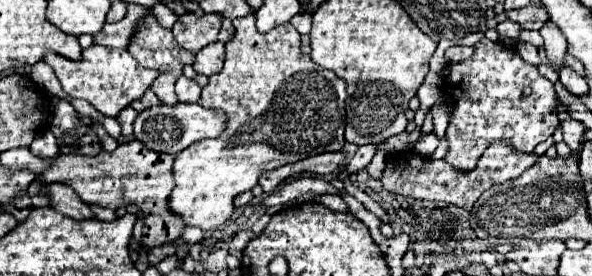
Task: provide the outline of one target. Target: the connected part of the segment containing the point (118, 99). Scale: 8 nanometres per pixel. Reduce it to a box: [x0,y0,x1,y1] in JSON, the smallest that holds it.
[43,44,157,118]

